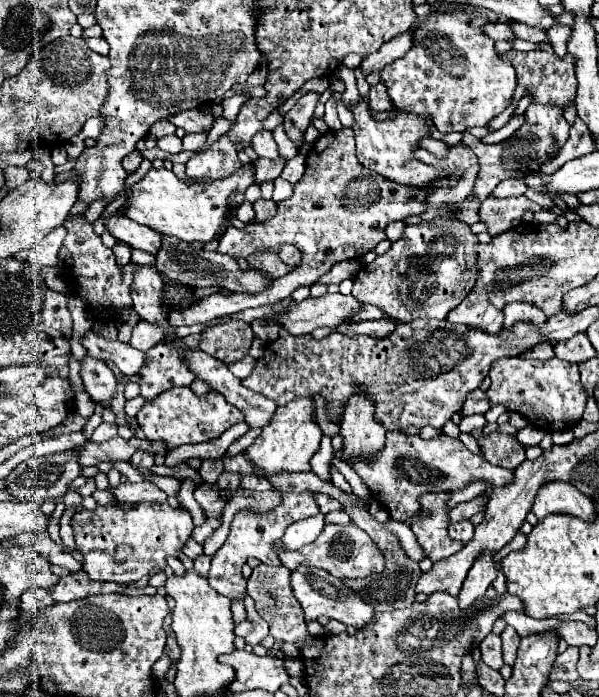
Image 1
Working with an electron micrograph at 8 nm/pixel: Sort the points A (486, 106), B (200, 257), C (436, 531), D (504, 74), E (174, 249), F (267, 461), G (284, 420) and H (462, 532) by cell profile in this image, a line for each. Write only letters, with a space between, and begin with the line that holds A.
A D
B E
C
F G
H

